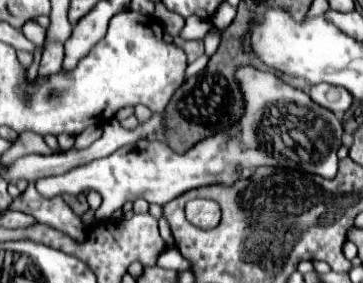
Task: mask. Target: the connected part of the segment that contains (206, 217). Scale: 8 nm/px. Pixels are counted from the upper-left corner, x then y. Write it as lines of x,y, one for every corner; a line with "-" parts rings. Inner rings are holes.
208,199
188,201
186,219
200,229
214,229
220,223
220,207

